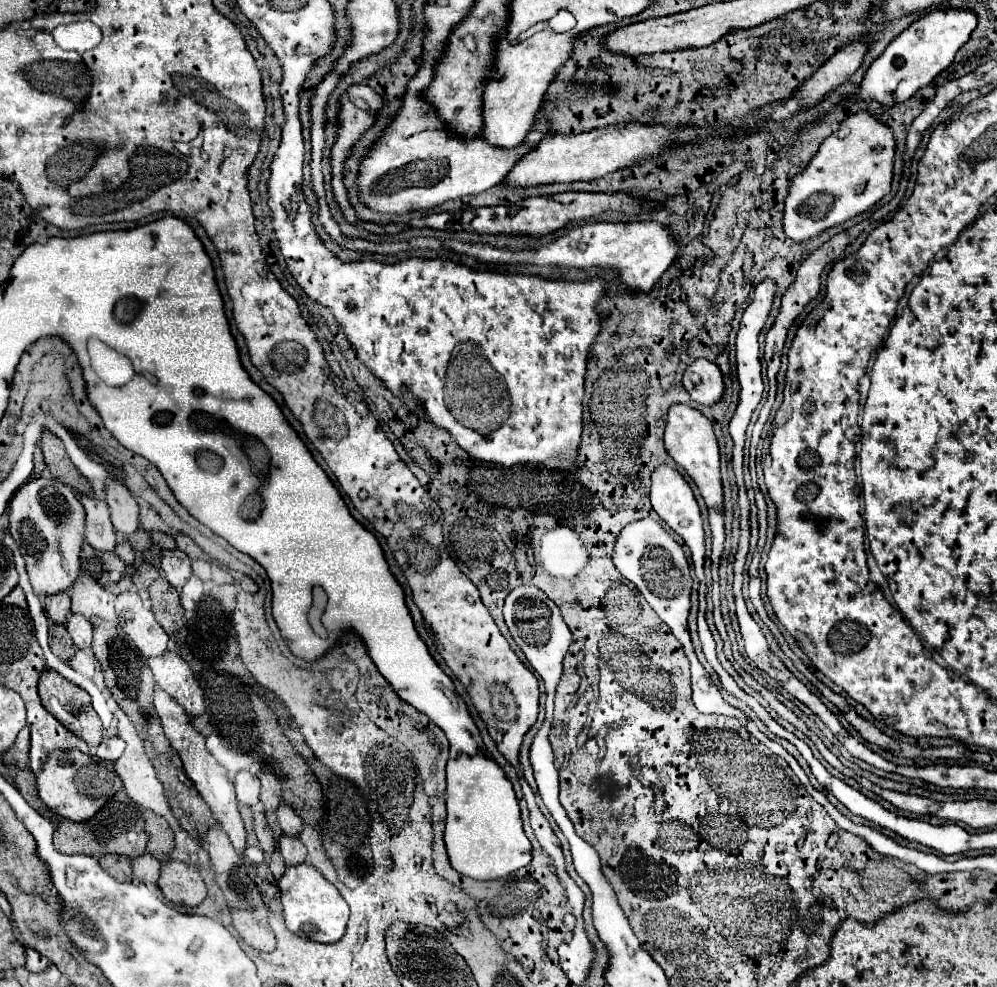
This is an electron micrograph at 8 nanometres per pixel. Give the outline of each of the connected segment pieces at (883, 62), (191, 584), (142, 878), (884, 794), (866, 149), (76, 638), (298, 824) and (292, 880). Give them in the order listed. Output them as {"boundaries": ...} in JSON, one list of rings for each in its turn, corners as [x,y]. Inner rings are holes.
{"boundaries":[[[[933,10],[929,14],[925,14],[923,18],[919,18],[917,22],[913,22],[907,30],[903,30],[887,48],[885,52],[869,66],[869,70],[863,76],[863,82],[857,90],[855,96],[861,96],[863,102],[875,100],[879,102],[883,108],[891,108],[899,102],[905,102],[909,98],[913,98],[917,94],[917,90],[925,88],[937,74],[941,74],[945,68],[951,66],[957,50],[969,40],[969,34],[973,32],[973,28],[977,26],[977,16],[969,10]]],[[[191,576],[191,580],[181,590],[181,604],[185,610],[193,610],[203,596],[203,582],[197,576]]],[[[143,854],[141,858],[133,860],[133,876],[137,882],[143,882],[143,884],[157,884],[159,868],[161,868],[161,862],[151,854]]],[[[863,780],[863,788],[875,792],[877,796],[891,802],[895,808],[899,808],[903,812],[911,812],[911,814],[919,814],[919,816],[933,812],[933,800],[929,800],[929,798],[921,798],[921,796],[913,796],[913,794],[901,794],[901,792],[893,792],[893,790],[883,790],[875,784],[871,784],[869,780]]],[[[869,112],[847,116],[839,128],[849,128],[845,136],[833,132],[827,136],[811,158],[809,166],[797,174],[789,186],[783,208],[783,232],[795,242],[803,242],[823,234],[827,228],[869,210],[891,192],[895,138],[889,128],[875,120]]],[[[69,614],[67,632],[69,632],[69,636],[77,648],[81,648],[81,650],[91,648],[91,622],[85,616]]],[[[283,804],[283,806],[277,810],[277,818],[279,818],[279,826],[281,826],[283,834],[293,836],[293,838],[297,838],[297,836],[301,834],[301,830],[303,830],[303,820],[301,820],[289,806]]],[[[309,864],[287,868],[283,878],[279,880],[279,890],[285,924],[293,934],[321,944],[333,944],[343,938],[349,918],[349,906],[339,890],[331,882],[327,882],[317,870],[313,870]]]]}

